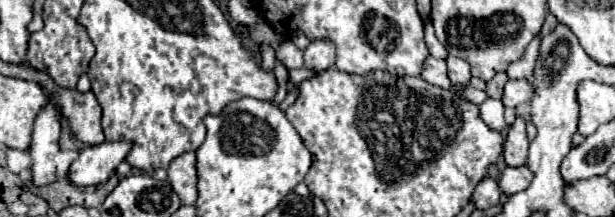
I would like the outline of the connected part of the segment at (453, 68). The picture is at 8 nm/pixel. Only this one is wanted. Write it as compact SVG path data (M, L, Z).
M448 56L446 64L448 64L448 78L450 78L450 82L452 84L460 84L460 86L468 86L470 66L462 58L454 58L454 56Z

